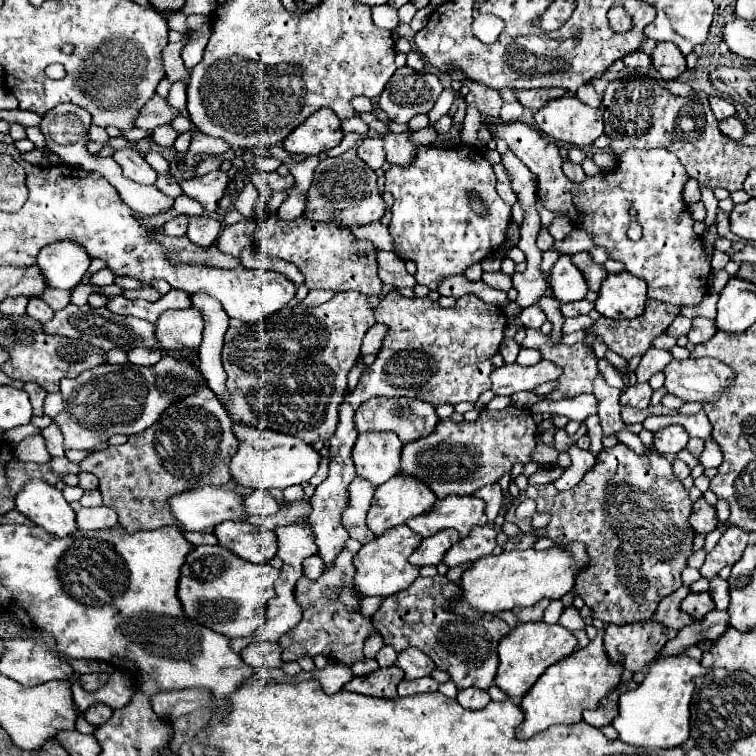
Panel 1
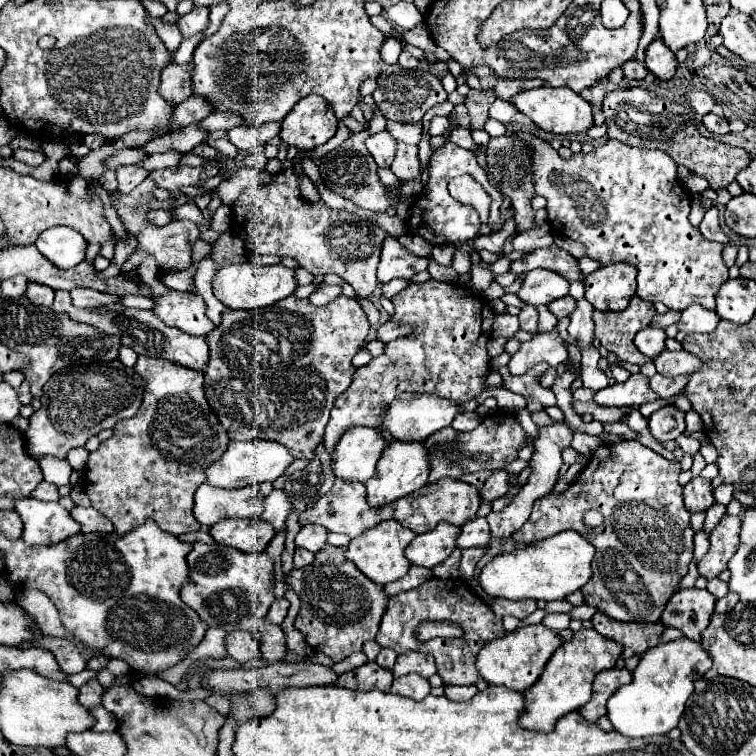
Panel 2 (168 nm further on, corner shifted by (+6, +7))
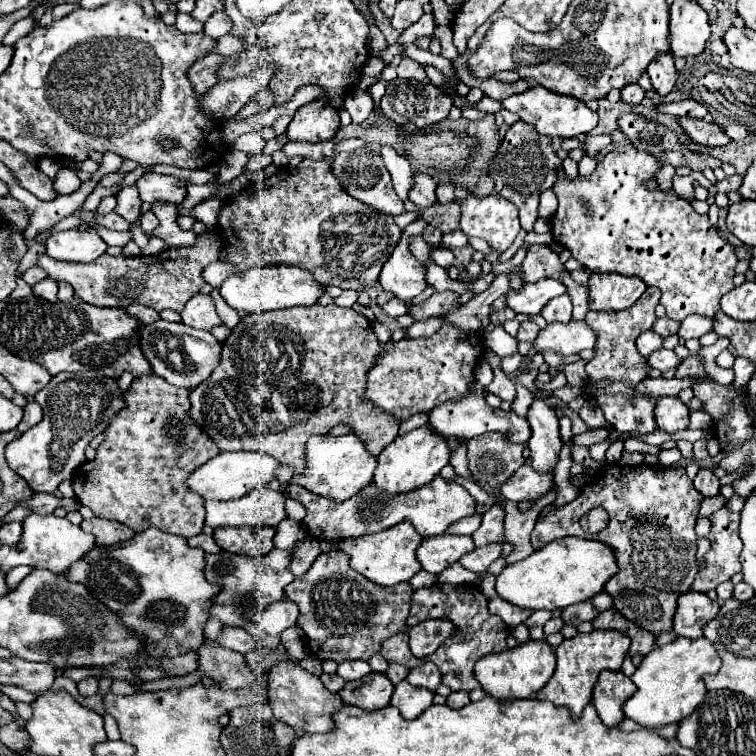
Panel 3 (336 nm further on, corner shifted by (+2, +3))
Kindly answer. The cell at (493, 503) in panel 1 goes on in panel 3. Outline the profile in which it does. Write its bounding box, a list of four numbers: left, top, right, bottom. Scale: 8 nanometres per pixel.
[501,465,553,501]

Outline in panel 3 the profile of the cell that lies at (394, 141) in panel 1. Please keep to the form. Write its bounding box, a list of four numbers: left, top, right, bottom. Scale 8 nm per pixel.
[409,173,437,207]

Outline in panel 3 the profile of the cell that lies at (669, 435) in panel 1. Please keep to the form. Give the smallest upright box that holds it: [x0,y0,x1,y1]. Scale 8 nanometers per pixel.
[655,397,689,435]

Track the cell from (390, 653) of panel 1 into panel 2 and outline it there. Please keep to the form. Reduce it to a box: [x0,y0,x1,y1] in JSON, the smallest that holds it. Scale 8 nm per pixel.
[377,649,397,669]

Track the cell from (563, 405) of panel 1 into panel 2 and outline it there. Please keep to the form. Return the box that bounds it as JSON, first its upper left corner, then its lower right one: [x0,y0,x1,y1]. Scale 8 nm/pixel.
[595,373,659,407]

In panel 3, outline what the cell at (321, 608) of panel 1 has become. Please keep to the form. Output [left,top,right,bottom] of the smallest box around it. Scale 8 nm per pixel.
[285,551,411,663]

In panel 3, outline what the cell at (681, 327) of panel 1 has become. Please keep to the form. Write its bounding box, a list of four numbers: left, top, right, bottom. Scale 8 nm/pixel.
[653,317,679,337]

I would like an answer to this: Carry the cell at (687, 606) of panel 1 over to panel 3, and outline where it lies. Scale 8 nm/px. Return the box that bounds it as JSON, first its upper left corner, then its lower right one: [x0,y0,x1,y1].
[673,591,719,639]

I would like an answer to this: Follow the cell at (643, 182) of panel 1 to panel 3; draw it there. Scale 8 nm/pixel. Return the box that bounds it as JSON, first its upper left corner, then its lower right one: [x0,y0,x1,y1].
[551,145,735,321]

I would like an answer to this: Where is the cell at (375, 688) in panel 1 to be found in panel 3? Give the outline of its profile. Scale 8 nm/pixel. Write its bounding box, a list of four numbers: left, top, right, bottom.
[339,673,395,711]

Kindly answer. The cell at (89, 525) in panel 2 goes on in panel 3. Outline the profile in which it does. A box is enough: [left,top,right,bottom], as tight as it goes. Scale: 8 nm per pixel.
[81,517,135,545]

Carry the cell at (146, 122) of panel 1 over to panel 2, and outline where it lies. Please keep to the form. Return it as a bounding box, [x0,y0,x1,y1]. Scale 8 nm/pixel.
[159,63,193,103]

